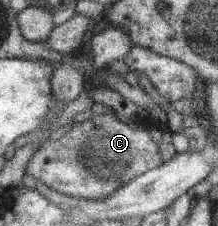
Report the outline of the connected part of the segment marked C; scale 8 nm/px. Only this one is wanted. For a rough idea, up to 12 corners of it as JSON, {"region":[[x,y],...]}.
{"region":[[94,115],[40,146],[24,175],[108,198],[163,164],[144,122]]}

